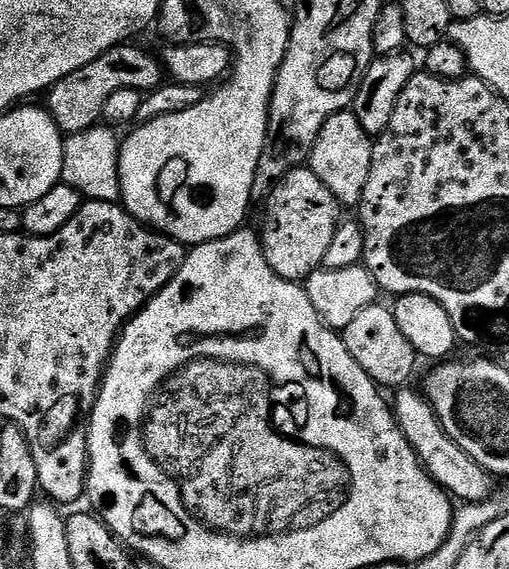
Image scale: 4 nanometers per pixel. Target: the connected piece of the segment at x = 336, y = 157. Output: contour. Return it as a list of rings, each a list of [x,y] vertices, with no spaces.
[[[344,111],[337,115],[329,115],[325,119],[325,127],[321,127],[321,135],[317,135],[317,143],[313,147],[309,158],[309,167],[333,191],[340,206],[358,206],[365,185],[369,183],[369,171],[373,163],[372,134],[361,127],[361,119],[357,119],[354,111]]]

